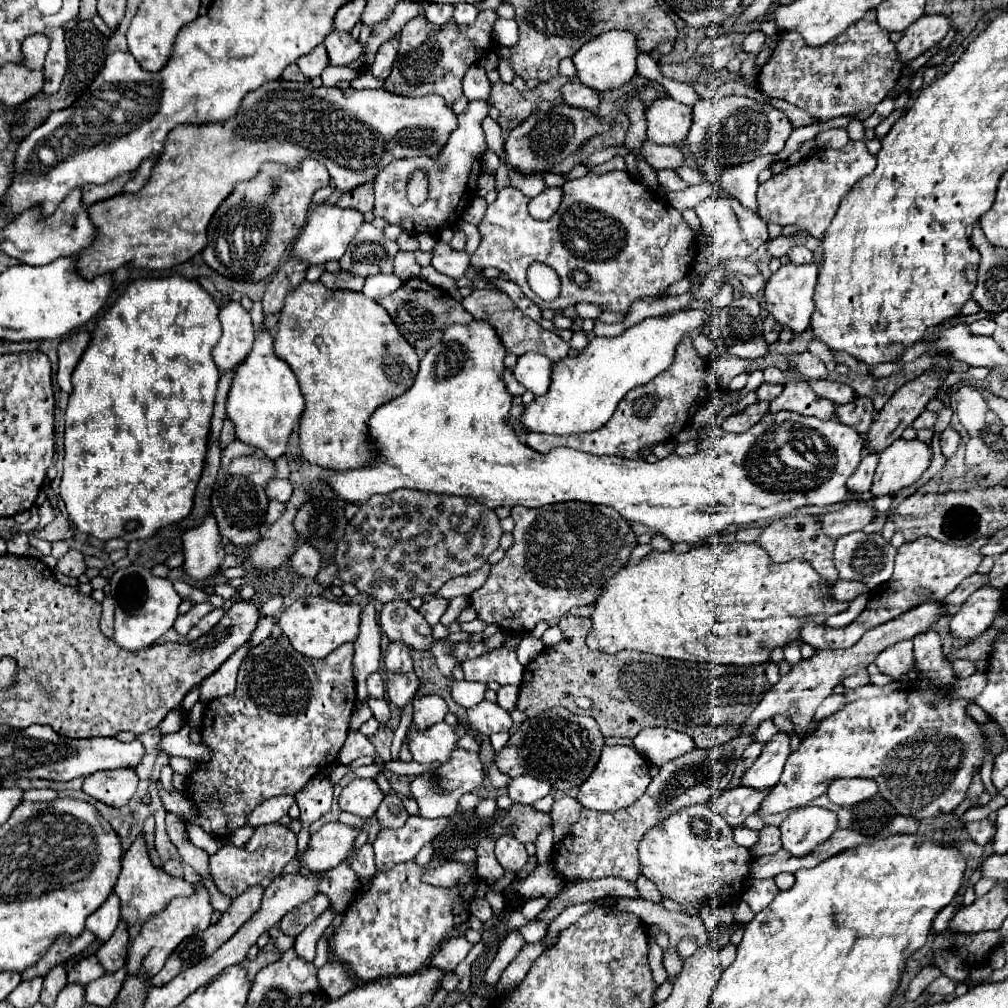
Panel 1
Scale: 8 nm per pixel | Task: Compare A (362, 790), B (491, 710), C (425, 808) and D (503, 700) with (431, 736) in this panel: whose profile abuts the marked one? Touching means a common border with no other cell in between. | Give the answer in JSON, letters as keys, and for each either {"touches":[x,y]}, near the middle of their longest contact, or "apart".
{"A":"apart","B":"apart","C":{"touches":[450,758]},"D":"apart"}

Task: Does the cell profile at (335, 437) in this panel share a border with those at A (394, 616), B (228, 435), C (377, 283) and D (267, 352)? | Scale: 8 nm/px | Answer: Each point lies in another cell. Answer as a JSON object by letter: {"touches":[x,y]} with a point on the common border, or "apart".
{"A":"apart","B":"apart","C":{"touches":[368,297]},"D":{"touches":[294,375]}}

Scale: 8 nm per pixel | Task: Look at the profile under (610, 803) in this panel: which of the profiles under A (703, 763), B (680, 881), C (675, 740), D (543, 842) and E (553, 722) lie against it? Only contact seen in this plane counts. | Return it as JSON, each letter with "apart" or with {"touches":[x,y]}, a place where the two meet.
{"A":{"touches":[621,807]},"B":"apart","C":{"touches":[641,754]},"D":"apart","E":{"touches":[594,767]}}

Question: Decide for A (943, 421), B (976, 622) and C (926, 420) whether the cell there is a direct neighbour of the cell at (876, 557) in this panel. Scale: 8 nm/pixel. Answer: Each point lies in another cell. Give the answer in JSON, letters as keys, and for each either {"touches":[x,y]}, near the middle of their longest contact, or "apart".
{"A":"apart","B":"apart","C":"apart"}

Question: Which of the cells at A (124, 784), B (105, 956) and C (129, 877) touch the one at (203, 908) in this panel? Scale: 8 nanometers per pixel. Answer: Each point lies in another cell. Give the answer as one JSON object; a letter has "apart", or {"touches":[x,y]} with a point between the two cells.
{"A":"apart","B":{"touches":[126,957]},"C":{"touches":[170,901]}}

